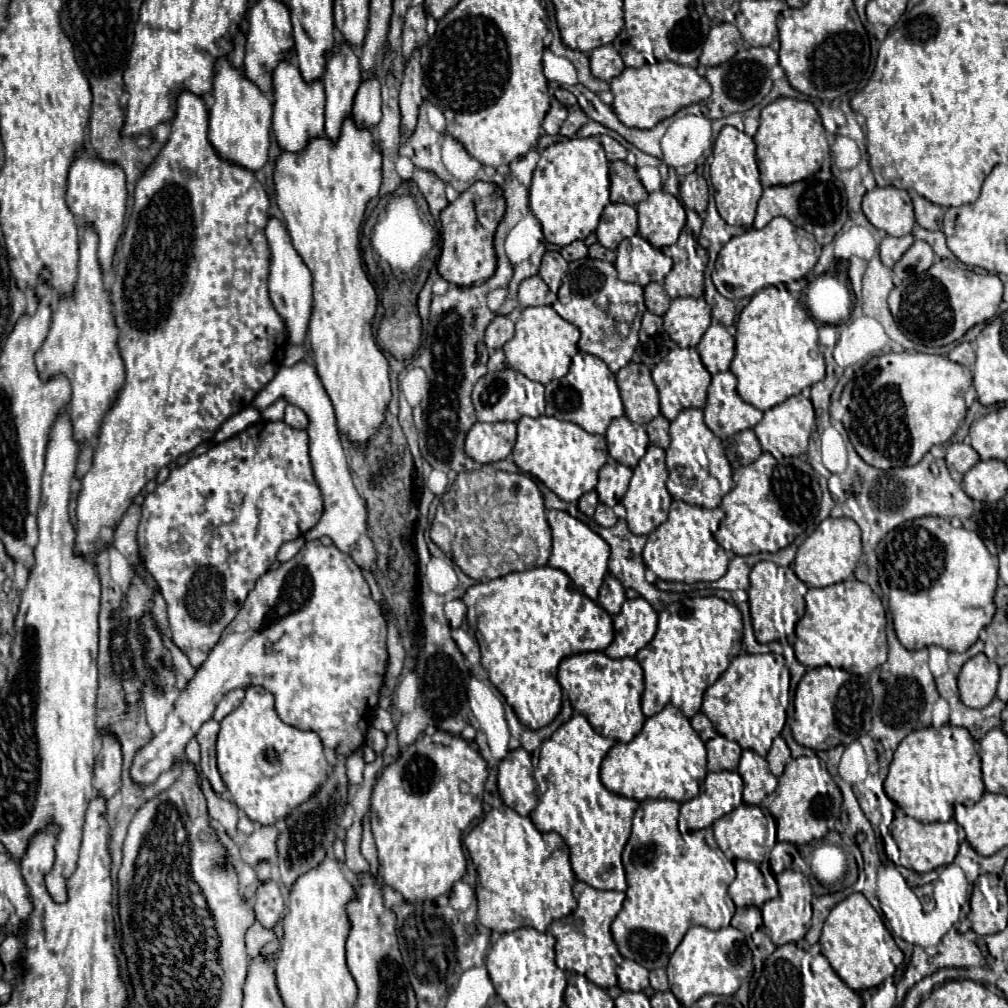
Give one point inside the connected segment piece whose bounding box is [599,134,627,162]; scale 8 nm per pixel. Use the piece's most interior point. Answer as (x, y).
(614, 150)

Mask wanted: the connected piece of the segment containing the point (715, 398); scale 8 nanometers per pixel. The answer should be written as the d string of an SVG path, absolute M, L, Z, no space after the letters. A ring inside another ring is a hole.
M731 372L715 374L709 384L707 406L703 410L705 424L719 438L727 438L741 430L753 428L763 418L761 410L741 400L735 386L737 378Z

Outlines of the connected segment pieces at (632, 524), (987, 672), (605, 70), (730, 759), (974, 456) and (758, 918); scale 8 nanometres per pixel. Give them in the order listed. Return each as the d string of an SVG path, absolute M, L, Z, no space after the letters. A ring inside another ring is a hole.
M649 446L647 454L639 460L633 470L633 478L629 482L629 490L623 496L621 504L627 510L627 526L633 534L651 534L663 520L667 520L667 512L671 505L671 496L665 488L667 482L667 466L665 466L665 450L659 446Z
M985 654L969 658L957 676L961 702L969 708L985 708L995 698L997 684L999 666Z
M611 44L595 48L591 52L589 60L591 60L591 72L593 72L593 76L599 78L599 80L605 80L605 82L609 82L611 78L619 76L623 72L623 68L625 68L619 52Z
M717 736L707 742L707 768L709 772L737 770L741 756L741 746L725 736Z
M953 442L947 446L947 468L965 474L971 466L979 462L979 454L965 442Z
M738 907L736 913L731 920L731 925L746 935L751 935L763 924L761 911L759 908L751 907Z

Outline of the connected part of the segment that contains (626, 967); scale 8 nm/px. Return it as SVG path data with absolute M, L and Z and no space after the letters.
M623 960L623 964L617 968L617 984L621 990L641 992L649 988L649 970L635 960Z

